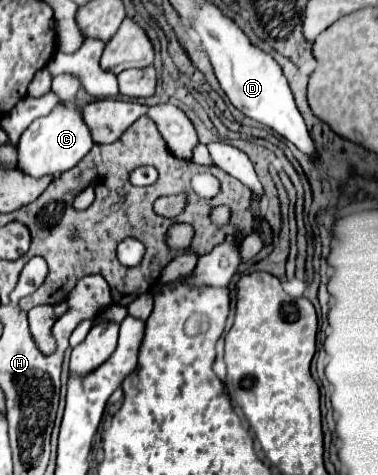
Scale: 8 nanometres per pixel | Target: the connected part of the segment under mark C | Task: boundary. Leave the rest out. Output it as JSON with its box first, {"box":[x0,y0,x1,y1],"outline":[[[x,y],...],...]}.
{"box":[17,105,93,177],"outline":[[[57,105],[49,117],[35,121],[23,135],[17,145],[19,149],[19,163],[17,169],[29,177],[45,177],[45,175],[61,175],[73,169],[93,147],[91,133],[87,125],[81,121],[81,113],[73,109],[73,105]]]}

